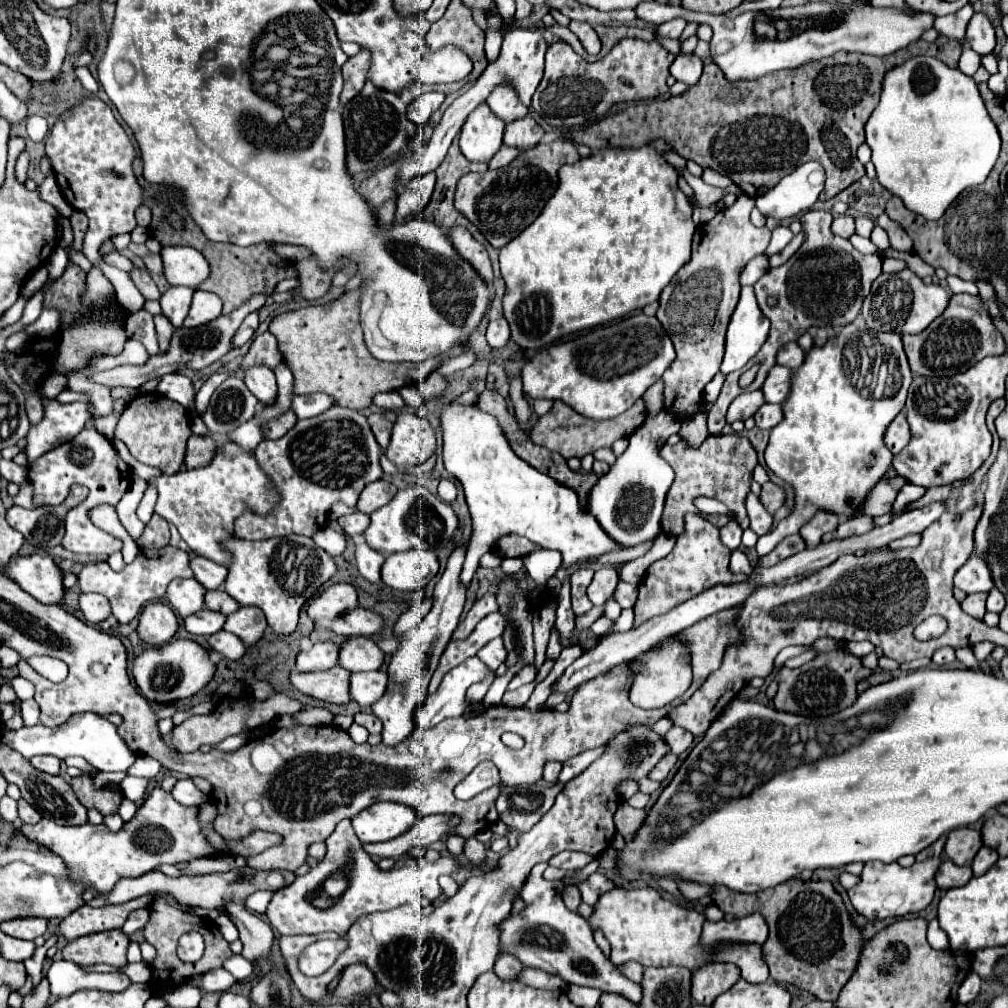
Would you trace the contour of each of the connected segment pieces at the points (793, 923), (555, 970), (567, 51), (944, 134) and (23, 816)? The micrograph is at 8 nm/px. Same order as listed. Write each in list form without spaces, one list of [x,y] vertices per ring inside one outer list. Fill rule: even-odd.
[[[796,876],[772,890],[762,890],[756,894],[732,892],[724,886],[712,888],[710,898],[724,914],[740,918],[760,910],[766,918],[770,936],[768,942],[764,942],[764,958],[774,982],[794,984],[800,990],[812,992],[818,1000],[834,1002],[838,998],[840,988],[848,982],[852,970],[856,968],[856,958],[860,958],[864,940],[830,882],[802,882]]]
[[[536,864],[530,872],[528,882],[524,884],[520,896],[528,902],[528,910],[524,914],[516,914],[516,918],[504,920],[502,932],[500,932],[500,950],[508,950],[508,954],[516,954],[520,962],[528,968],[540,968],[550,974],[558,974],[568,984],[578,986],[590,986],[598,988],[602,992],[614,992],[622,994],[634,1004],[642,1002],[642,984],[636,984],[628,980],[620,970],[602,954],[602,950],[596,946],[592,938],[592,928],[588,920],[584,920],[580,914],[570,912],[562,902],[562,882],[546,882],[542,878],[542,872],[548,868],[548,864]]]
[[[638,38],[620,40],[600,62],[586,62],[566,42],[554,42],[546,52],[546,70],[540,86],[534,92],[532,108],[548,124],[556,128],[586,126],[600,120],[618,102],[652,100],[668,92],[666,78],[674,54],[662,48],[656,40],[644,42]]]
[[[916,56],[890,70],[884,78],[880,104],[866,122],[866,144],[872,150],[878,182],[902,198],[904,206],[926,220],[938,220],[946,208],[970,186],[982,184],[1000,154],[1000,134],[984,108],[976,82],[956,68],[944,66],[930,56]]]
[[[22,798],[18,800],[18,816],[20,816],[20,820],[26,822],[26,824],[36,824],[36,822],[42,820],[42,816],[40,816],[28,802],[24,802]]]

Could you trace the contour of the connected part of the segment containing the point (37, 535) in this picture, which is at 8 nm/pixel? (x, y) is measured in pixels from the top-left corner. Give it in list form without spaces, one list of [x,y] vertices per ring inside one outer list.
[[[72,486],[70,496],[60,506],[42,506],[26,510],[12,506],[6,514],[8,524],[18,530],[32,546],[54,548],[64,536],[64,518],[70,508],[76,508],[88,496],[86,486]]]

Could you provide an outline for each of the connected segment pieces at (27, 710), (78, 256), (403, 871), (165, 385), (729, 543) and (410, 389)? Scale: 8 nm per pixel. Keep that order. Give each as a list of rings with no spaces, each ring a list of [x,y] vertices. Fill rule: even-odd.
[[[22,700],[22,702],[20,702],[20,710],[22,710],[24,726],[38,724],[38,714],[40,714],[40,708],[38,708],[36,700]]]
[[[69,246],[68,249],[70,261],[74,262],[76,265],[80,266],[82,270],[88,273],[92,268],[92,264],[89,263],[87,257],[81,251],[76,251],[71,246]]]
[[[350,820],[338,822],[336,830],[326,840],[328,852],[326,858],[312,868],[308,874],[298,876],[290,886],[280,888],[274,892],[266,916],[270,924],[282,934],[282,936],[298,936],[298,934],[320,934],[320,932],[338,932],[346,934],[348,928],[364,914],[392,910],[396,906],[406,904],[412,896],[424,896],[430,902],[436,900],[442,892],[438,886],[438,876],[446,872],[454,872],[456,858],[440,858],[434,864],[420,862],[416,858],[398,858],[396,864],[390,870],[380,870],[368,854],[364,854],[360,840],[356,840],[356,834],[352,830]],[[336,872],[346,872],[348,888],[342,896],[332,898],[322,890],[322,884],[328,876]]]
[[[166,374],[160,384],[158,384],[158,394],[170,398],[170,400],[176,400],[178,404],[182,404],[194,418],[196,414],[196,404],[194,404],[194,398],[196,398],[196,390],[192,386],[192,380],[188,376],[182,376],[182,374]]]
[[[734,520],[730,524],[726,524],[724,528],[720,528],[720,540],[726,548],[730,548],[730,550],[740,548],[740,538],[742,538],[742,528]]]
[[[404,386],[398,390],[398,394],[402,396],[402,400],[412,406],[412,408],[420,408],[422,406],[422,398],[420,398],[420,392],[416,386]]]

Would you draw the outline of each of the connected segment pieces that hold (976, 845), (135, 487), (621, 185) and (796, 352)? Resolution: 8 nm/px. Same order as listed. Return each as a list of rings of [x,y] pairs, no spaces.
[[[956,828],[948,834],[948,842],[944,846],[946,856],[954,864],[970,864],[976,852],[982,848],[982,838],[980,832],[974,828]]]
[[[134,478],[132,488],[124,494],[124,498],[116,506],[116,514],[118,514],[120,522],[122,522],[122,526],[126,528],[126,532],[130,532],[132,538],[138,538],[142,534],[142,530],[144,530],[144,524],[136,518],[136,508],[138,508],[138,504],[142,500],[142,494],[144,494],[146,486],[148,486],[146,480]]]
[[[650,144],[640,146],[640,148],[604,148],[598,154],[580,158],[576,164],[562,166],[558,170],[558,188],[552,194],[552,198],[546,202],[544,210],[540,212],[540,218],[536,218],[536,222],[532,222],[532,226],[522,230],[522,234],[518,234],[500,252],[500,270],[506,280],[504,316],[508,318],[508,324],[512,330],[512,340],[522,350],[540,350],[544,346],[550,346],[564,334],[572,334],[572,332],[586,330],[586,328],[592,328],[598,324],[606,324],[616,318],[624,318],[630,312],[642,310],[644,306],[656,302],[660,292],[670,284],[670,280],[676,276],[676,272],[690,260],[690,244],[692,244],[694,230],[696,228],[692,222],[692,204],[678,188],[678,172]]]
[[[796,342],[784,344],[782,350],[778,350],[778,354],[776,354],[776,364],[786,366],[790,370],[796,370],[802,362],[804,362],[804,350]]]

